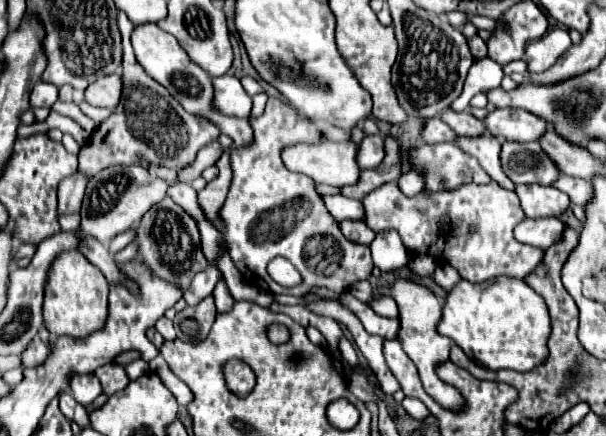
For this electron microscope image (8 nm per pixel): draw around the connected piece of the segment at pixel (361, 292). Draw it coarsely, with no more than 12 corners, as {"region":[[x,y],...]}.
{"region":[[368,280],[354,283],[350,292],[364,303],[373,299]]}

